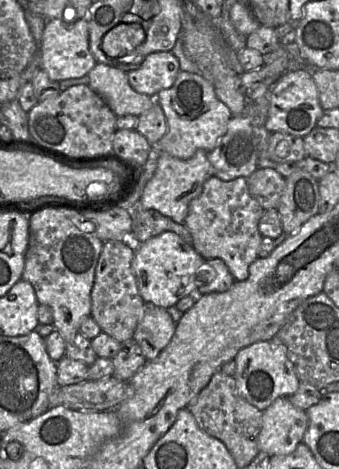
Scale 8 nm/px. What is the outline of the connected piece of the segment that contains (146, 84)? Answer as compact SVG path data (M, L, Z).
M171 51L154 52L137 69L129 71L127 77L136 92L156 98L161 90L174 84L179 71L179 61Z

